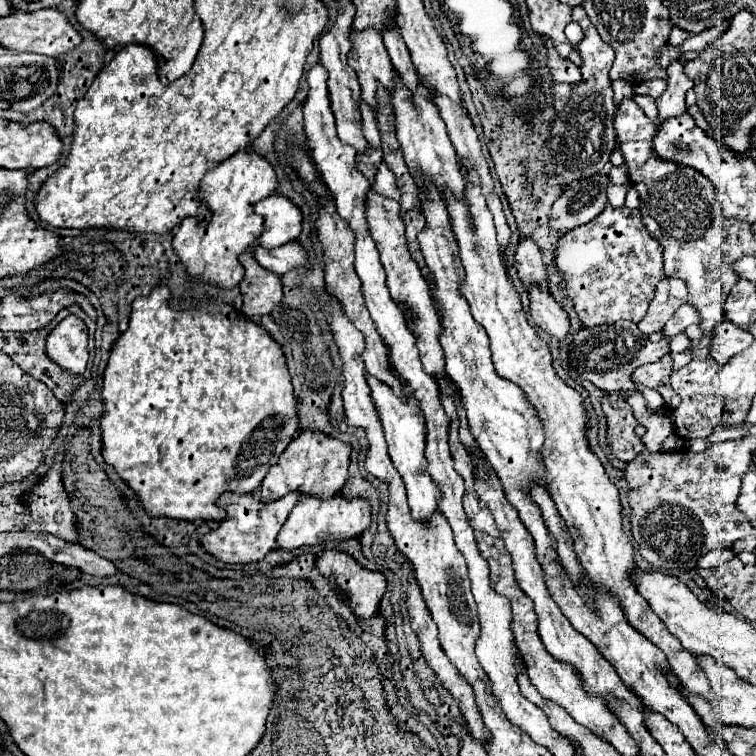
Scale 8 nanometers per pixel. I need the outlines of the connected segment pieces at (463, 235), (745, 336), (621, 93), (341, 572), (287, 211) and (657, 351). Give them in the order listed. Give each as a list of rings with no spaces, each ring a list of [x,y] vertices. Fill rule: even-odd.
[[[465,173],[465,203],[447,195],[447,211],[453,223],[455,239],[459,243],[461,263],[465,267],[465,283],[461,285],[461,293],[469,301],[475,321],[489,335],[489,347],[497,373],[505,379],[511,379],[525,391],[529,403],[537,409],[537,415],[545,425],[545,443],[541,447],[541,457],[547,467],[547,489],[573,537],[575,553],[589,579],[617,595],[627,621],[665,653],[669,667],[681,681],[681,685],[691,693],[697,693],[715,703],[709,679],[699,669],[697,659],[681,645],[681,641],[677,641],[677,637],[673,637],[673,633],[665,629],[665,623],[649,609],[649,603],[637,591],[637,585],[633,581],[637,563],[633,559],[633,545],[623,531],[623,507],[619,499],[619,489],[607,477],[603,463],[589,447],[589,415],[583,407],[581,395],[557,377],[547,343],[527,323],[519,293],[509,281],[507,269],[501,261],[493,217],[487,209],[485,197],[481,195],[477,179],[479,177],[475,173]],[[467,213],[473,217],[473,229],[467,221]]]
[[[721,321],[717,329],[711,335],[711,355],[719,365],[725,365],[731,357],[745,351],[753,343],[753,335],[737,325],[731,325],[731,321]]]
[[[613,81],[611,87],[613,87],[613,93],[615,93],[617,105],[621,105],[621,101],[623,101],[625,97],[633,97],[633,89],[631,89],[631,85],[625,83],[625,81]]]
[[[325,549],[321,553],[321,557],[317,557],[315,565],[321,571],[321,575],[329,577],[335,583],[335,587],[339,591],[343,591],[343,597],[351,605],[355,615],[359,615],[361,619],[367,619],[367,617],[371,617],[379,609],[379,601],[381,601],[381,597],[383,597],[383,593],[387,589],[385,573],[365,569],[363,565],[359,565],[355,561],[353,555],[349,555],[347,551],[339,551],[339,549]]]
[[[269,195],[255,205],[255,213],[265,217],[265,231],[259,243],[265,247],[285,245],[295,241],[303,229],[303,213],[285,195]]]
[[[691,303],[681,305],[675,315],[667,321],[663,329],[663,337],[659,343],[651,343],[635,323],[631,321],[617,321],[615,325],[599,325],[599,327],[583,327],[569,345],[569,361],[571,367],[577,369],[577,373],[597,385],[599,389],[607,393],[615,393],[619,389],[633,389],[631,375],[633,371],[643,363],[653,363],[661,359],[665,353],[669,353],[669,341],[673,335],[683,333],[689,325],[699,323],[699,313]]]

